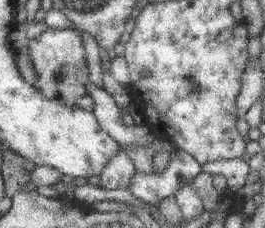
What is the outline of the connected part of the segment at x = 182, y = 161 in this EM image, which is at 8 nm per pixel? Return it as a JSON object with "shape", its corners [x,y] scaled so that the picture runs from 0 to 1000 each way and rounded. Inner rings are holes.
{"shape":[[[664,649],[645,667],[642,728],[608,763],[521,754],[487,816],[513,882],[589,899],[664,855],[706,803],[725,803],[762,746],[762,719],[725,675]]]}

